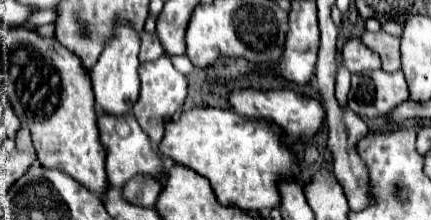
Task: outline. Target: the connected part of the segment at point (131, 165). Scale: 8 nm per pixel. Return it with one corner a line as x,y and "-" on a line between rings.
98,112
96,124
100,130
100,144
106,150
106,176
112,182
112,186
122,188
136,174
152,174
158,178
164,172
162,158
156,154
148,134
140,128
134,116
117,118
117,116
108,116
106,112

